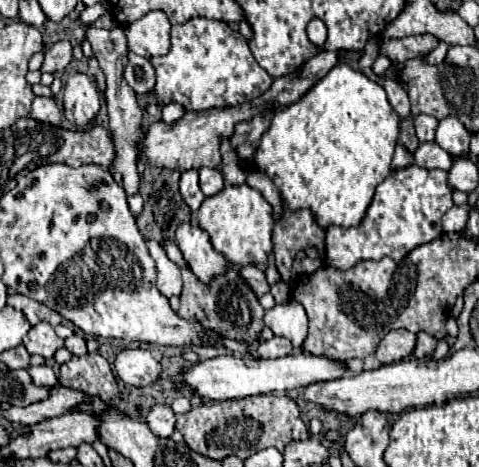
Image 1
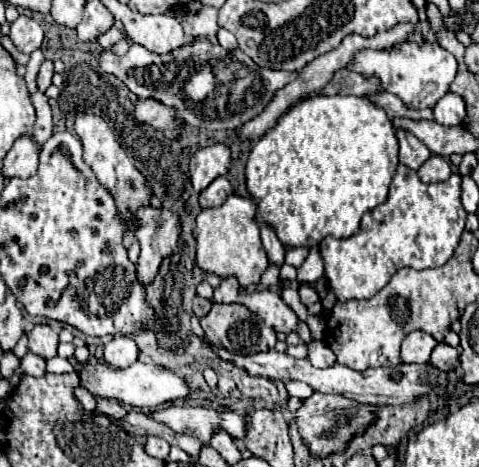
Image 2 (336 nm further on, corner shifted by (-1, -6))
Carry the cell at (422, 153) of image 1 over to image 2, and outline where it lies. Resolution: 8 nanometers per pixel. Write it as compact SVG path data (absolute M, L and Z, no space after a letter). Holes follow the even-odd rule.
M432 155L428 159L428 163L424 163L420 169L418 169L418 177L424 181L424 183L440 183L444 179L448 179L452 175L452 169L450 169L450 163L440 157L440 155Z

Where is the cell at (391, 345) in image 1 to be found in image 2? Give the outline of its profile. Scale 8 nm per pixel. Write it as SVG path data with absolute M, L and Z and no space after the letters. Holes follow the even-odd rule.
M412 331L402 341L400 359L402 363L428 363L430 353L436 345L438 341L432 339L432 335L422 333L422 331Z

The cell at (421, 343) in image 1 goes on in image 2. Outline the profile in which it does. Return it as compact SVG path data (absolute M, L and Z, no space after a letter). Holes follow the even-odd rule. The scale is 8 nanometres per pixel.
M440 343L434 351L432 351L432 357L430 357L430 365L434 365L436 369L440 371L450 371L458 365L458 349L446 345L446 343Z

